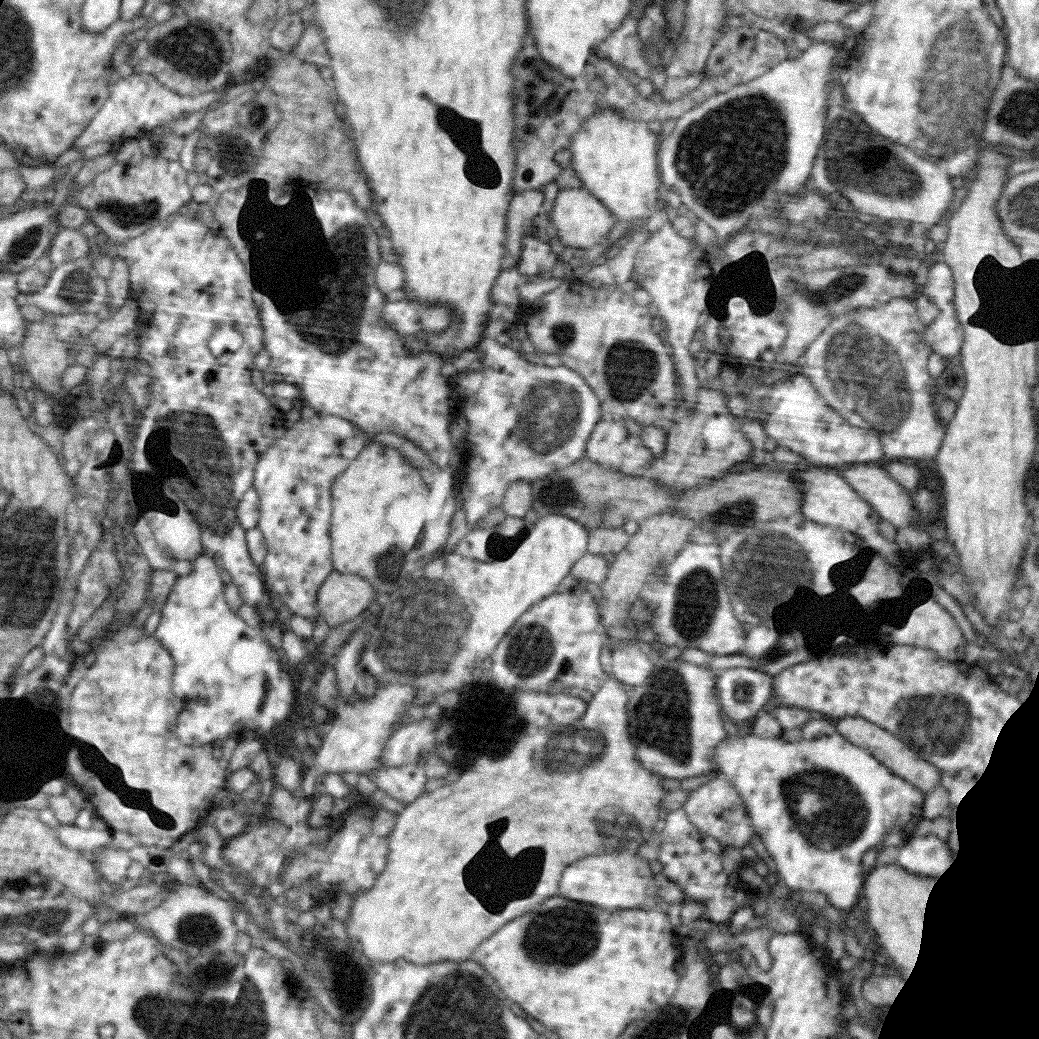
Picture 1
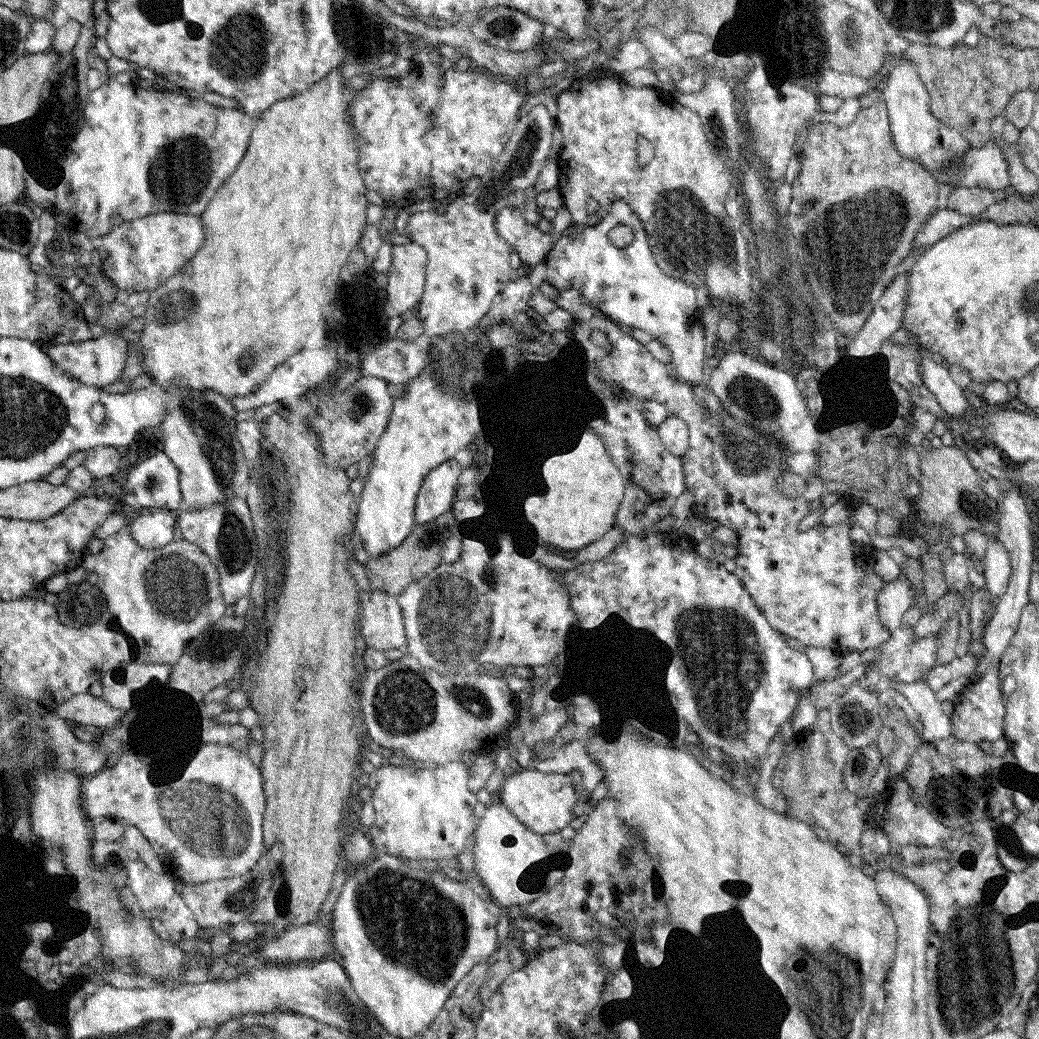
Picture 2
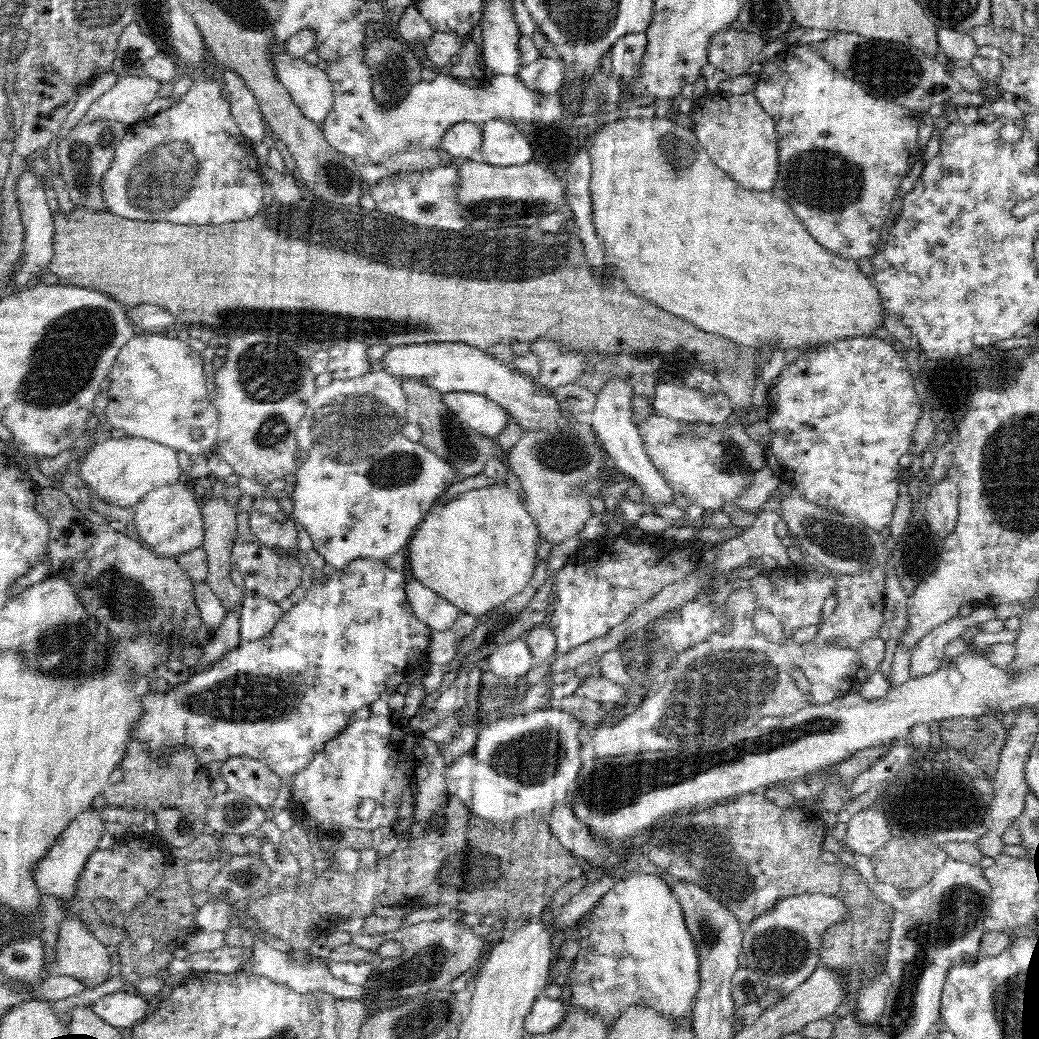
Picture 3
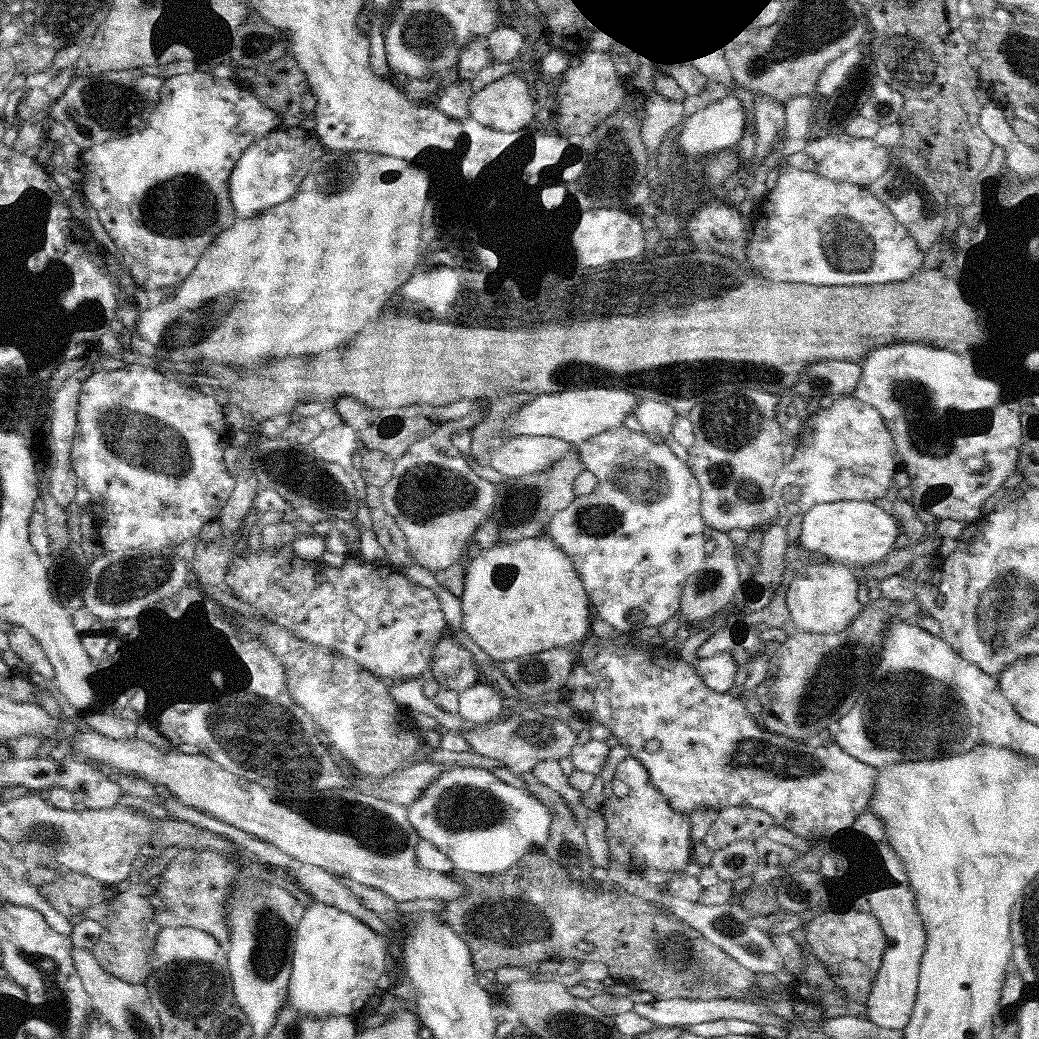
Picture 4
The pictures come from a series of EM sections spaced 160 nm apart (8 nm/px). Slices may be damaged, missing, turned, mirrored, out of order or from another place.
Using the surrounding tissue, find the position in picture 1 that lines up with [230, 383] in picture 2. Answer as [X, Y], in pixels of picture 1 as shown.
[625, 733]

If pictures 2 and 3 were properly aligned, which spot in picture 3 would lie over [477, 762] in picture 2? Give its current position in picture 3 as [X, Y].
[209, 442]

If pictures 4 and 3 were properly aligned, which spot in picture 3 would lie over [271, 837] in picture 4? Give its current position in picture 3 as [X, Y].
[708, 799]

